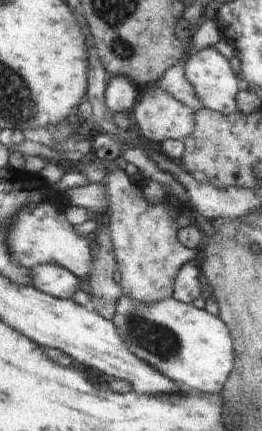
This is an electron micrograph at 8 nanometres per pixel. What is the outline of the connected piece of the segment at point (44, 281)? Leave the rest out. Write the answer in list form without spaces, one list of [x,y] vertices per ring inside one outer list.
[[[38,264],[29,269],[29,283],[42,293],[70,300],[82,288],[82,281],[71,271],[54,264]]]

